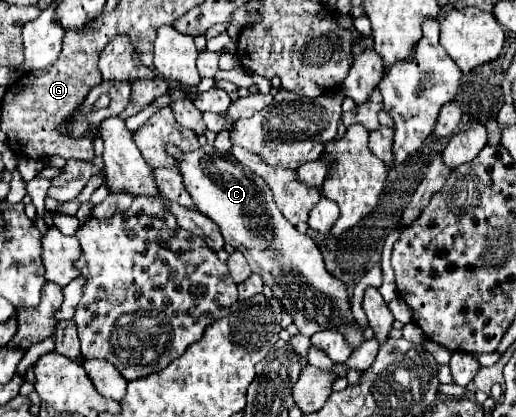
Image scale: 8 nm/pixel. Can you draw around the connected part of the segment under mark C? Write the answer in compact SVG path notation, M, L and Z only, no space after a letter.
M166 144L166 154L174 158L196 210L214 220L220 226L224 240L246 256L252 272L260 274L274 296L282 300L282 306L294 318L294 324L302 334L312 336L316 330L338 330L352 350L364 344L364 330L352 316L348 286L326 270L318 244L308 234L300 234L282 216L270 188L258 174L238 164L230 150L220 152L210 144L192 152Z

